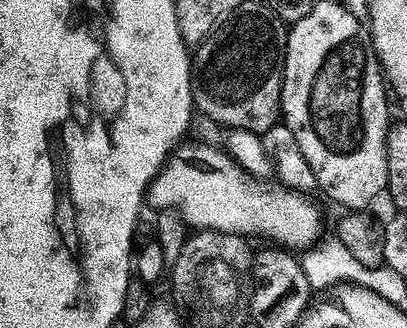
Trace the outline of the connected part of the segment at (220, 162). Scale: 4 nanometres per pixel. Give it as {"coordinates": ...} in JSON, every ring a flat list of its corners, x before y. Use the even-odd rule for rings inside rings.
{"coordinates":[[182,143,173,150,168,161,165,162,165,166,160,169,155,175,155,179,149,185,147,190,147,201,151,206,155,205,156,210,164,209,167,206,173,206,177,209,182,219,185,221,186,226,194,227,197,229,202,228,217,228,221,232,239,232,243,235,250,235,249,233,259,233,261,231,267,231,269,233,277,233,287,239,293,239,295,237,305,237,313,228,317,225,317,209,309,202,310,198,300,194,289,194,284,188,278,187,276,184,270,183,265,179,258,179,245,174,242,170,238,169,237,164,232,160,226,152,223,152,220,148,213,148,206,144,200,143]]}

